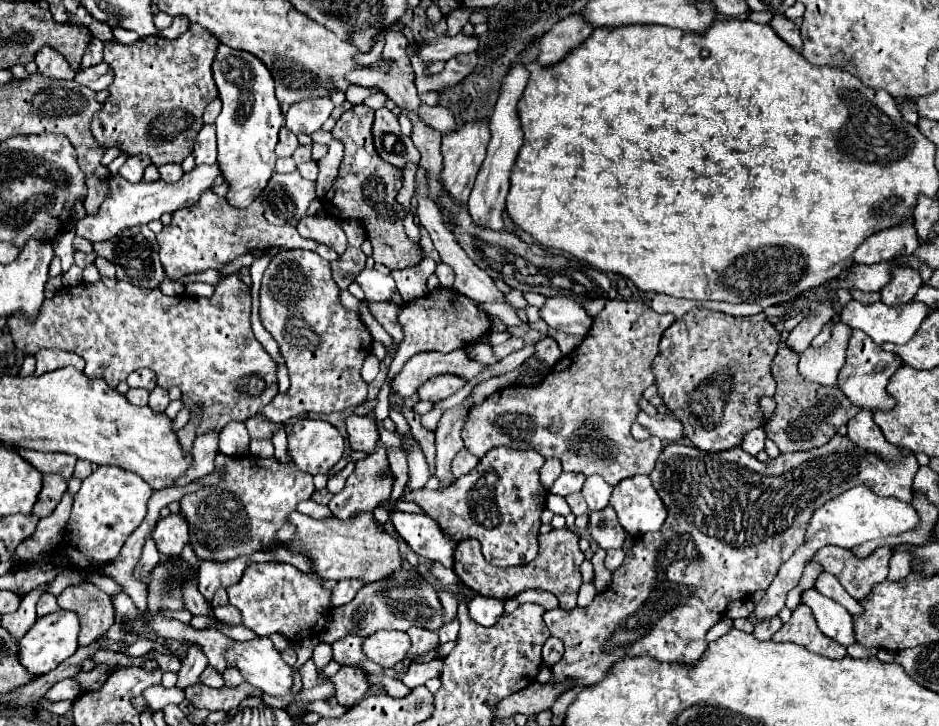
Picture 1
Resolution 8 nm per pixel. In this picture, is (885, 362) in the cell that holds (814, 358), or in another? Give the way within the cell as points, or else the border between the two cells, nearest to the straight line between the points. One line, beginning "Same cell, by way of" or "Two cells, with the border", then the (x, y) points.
Two cells, with the border (838, 387), (838, 376), (840, 375), (843, 365), (845, 364), (850, 328)

